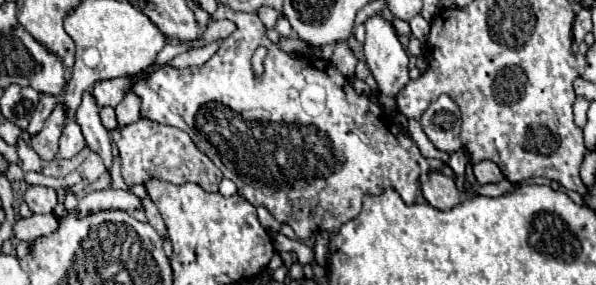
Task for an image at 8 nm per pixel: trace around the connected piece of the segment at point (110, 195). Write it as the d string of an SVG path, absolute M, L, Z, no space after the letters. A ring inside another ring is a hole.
M102 190L102 192L92 192L86 198L82 198L78 202L78 206L74 208L74 212L78 216L86 216L90 212L96 210L126 210L126 212L134 212L140 208L140 198L134 196L130 190Z

